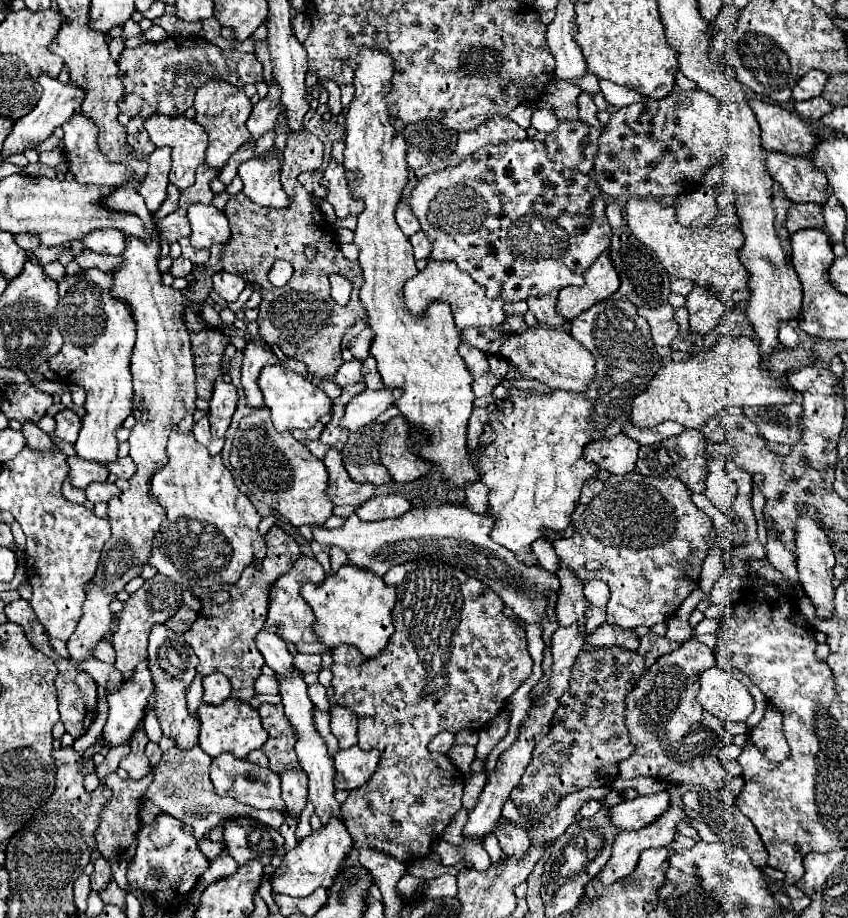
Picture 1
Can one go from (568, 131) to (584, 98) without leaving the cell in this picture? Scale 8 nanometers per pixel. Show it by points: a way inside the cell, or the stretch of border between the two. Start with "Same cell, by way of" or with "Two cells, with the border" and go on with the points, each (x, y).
Two cells, with the border (578, 119), (579, 121), (582, 121), (584, 124), (588, 124), (588, 126), (596, 127), (601, 133)

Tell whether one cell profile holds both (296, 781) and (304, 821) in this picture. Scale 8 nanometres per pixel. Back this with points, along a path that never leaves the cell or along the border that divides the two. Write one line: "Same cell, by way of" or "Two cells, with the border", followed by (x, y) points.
Two cells, with the border (298, 817), (303, 812), (309, 801)

